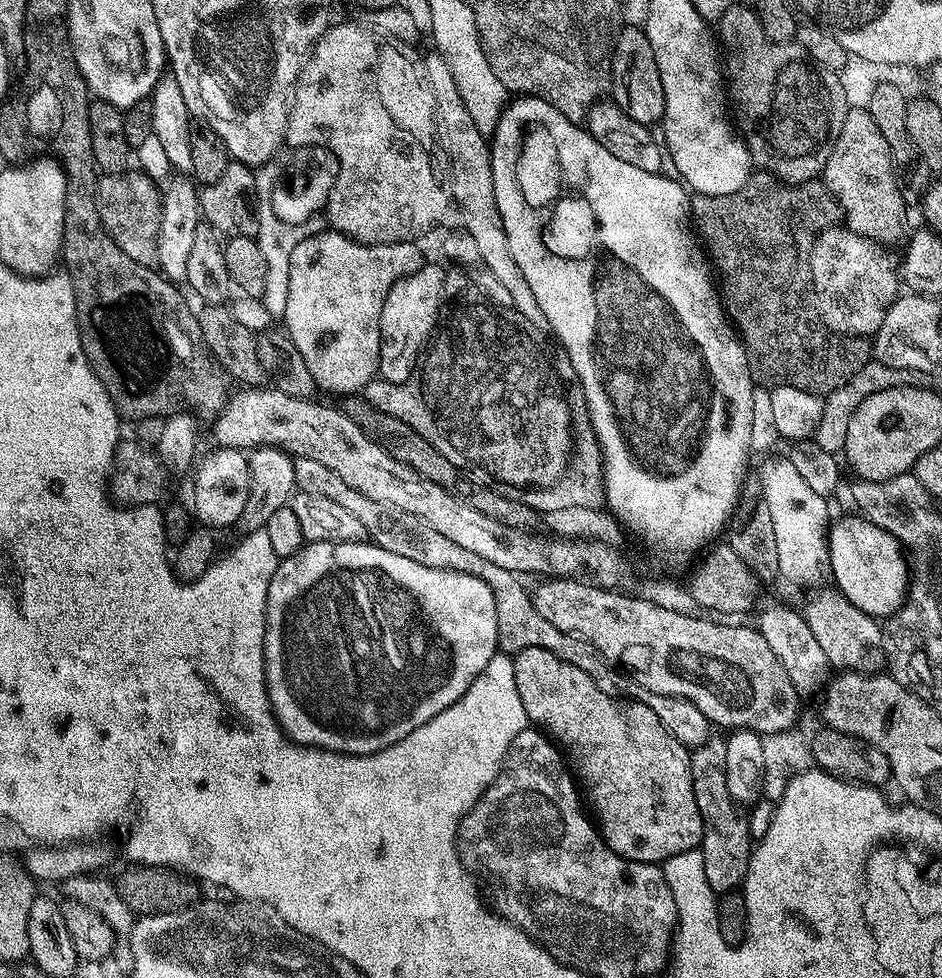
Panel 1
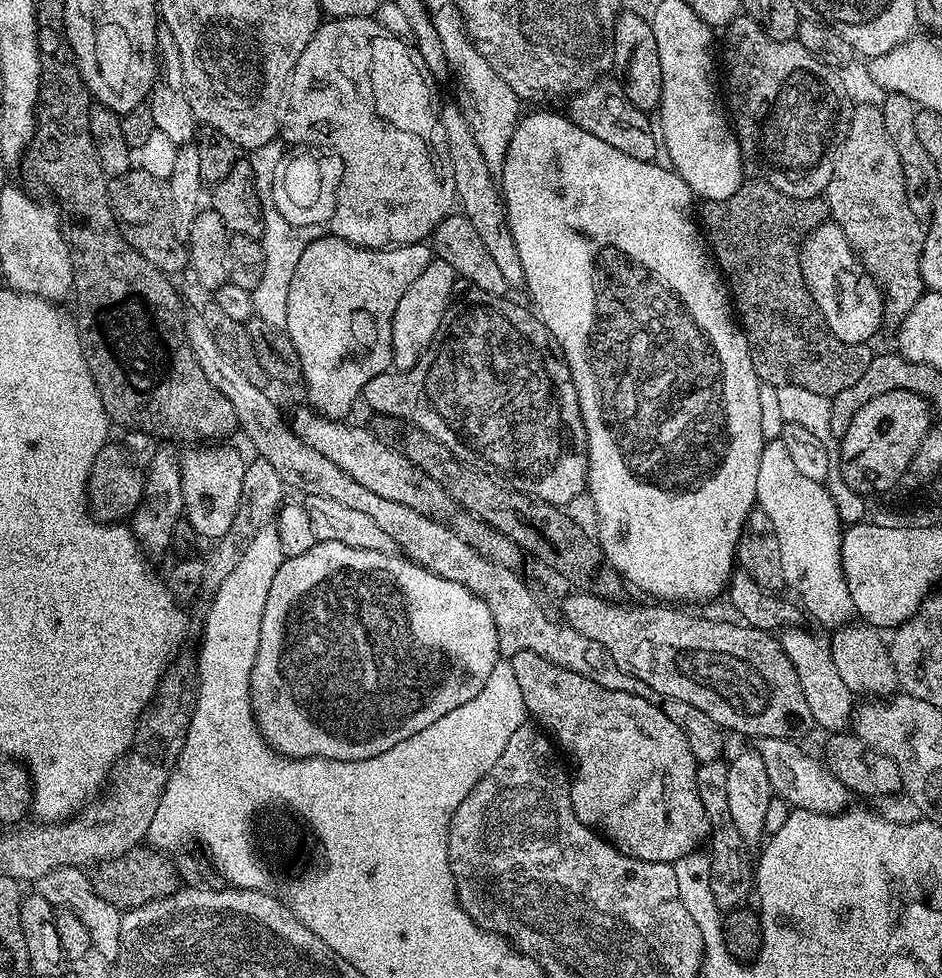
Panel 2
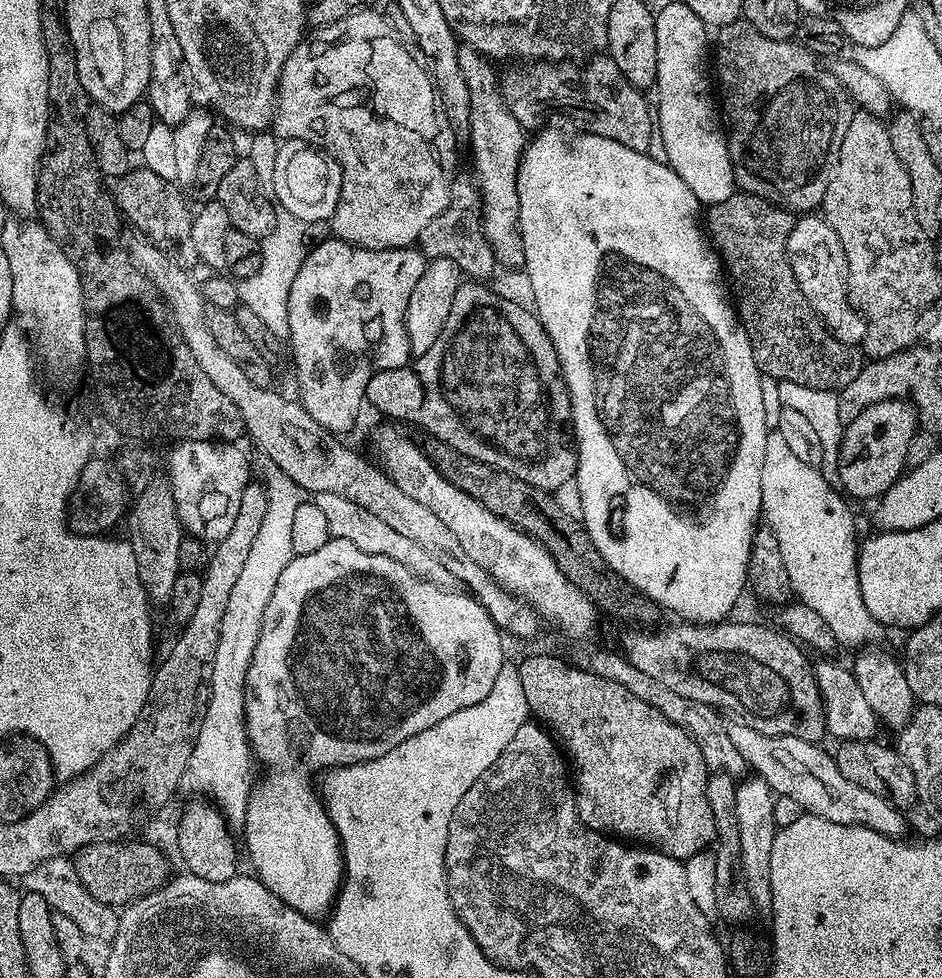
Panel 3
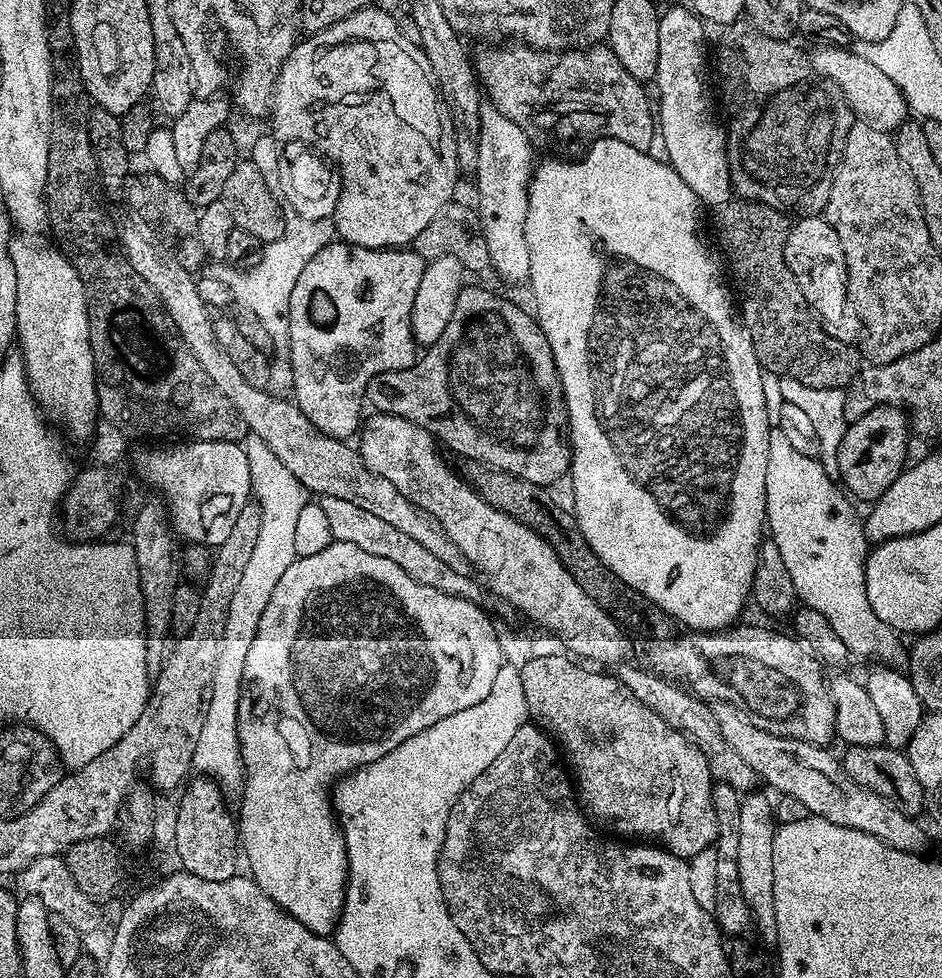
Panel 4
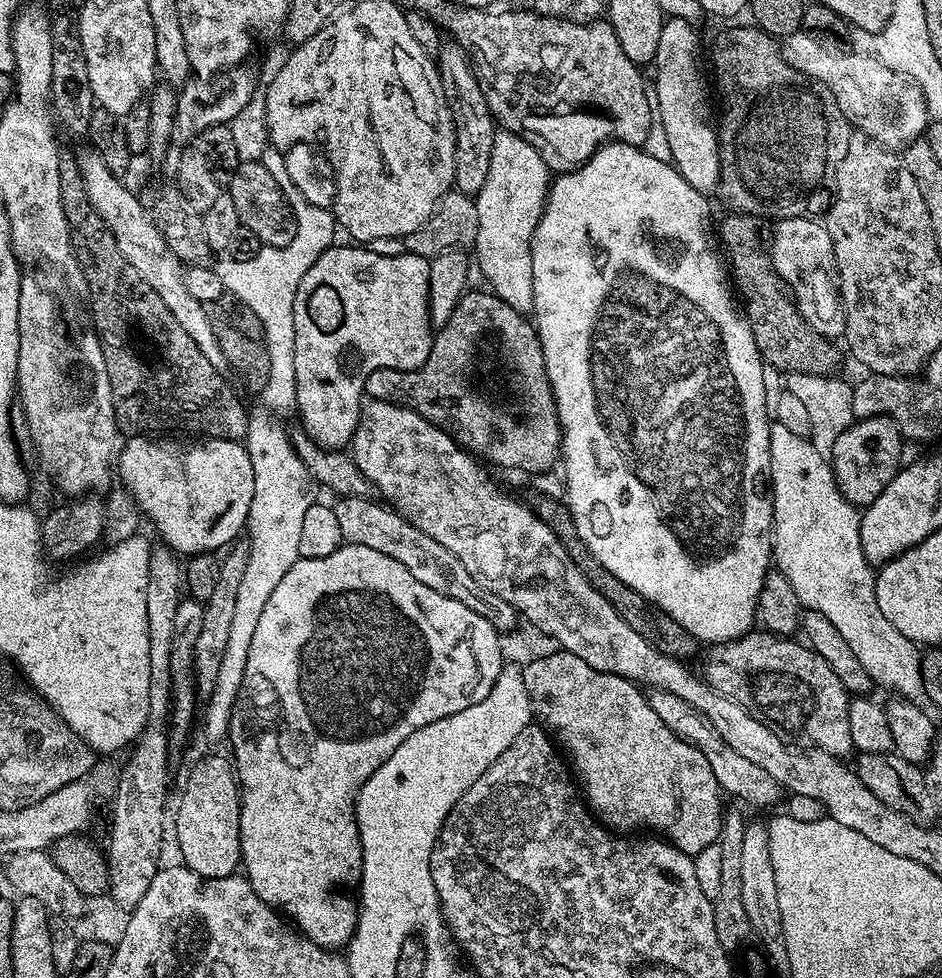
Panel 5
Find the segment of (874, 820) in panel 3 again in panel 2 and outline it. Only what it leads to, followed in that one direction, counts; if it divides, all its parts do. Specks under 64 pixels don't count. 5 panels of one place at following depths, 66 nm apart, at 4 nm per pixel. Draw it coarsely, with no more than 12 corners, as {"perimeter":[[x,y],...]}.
{"perimeter":[[782,738],[754,749],[779,799],[840,814],[847,786],[819,759]]}

